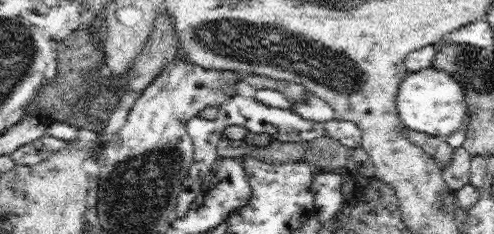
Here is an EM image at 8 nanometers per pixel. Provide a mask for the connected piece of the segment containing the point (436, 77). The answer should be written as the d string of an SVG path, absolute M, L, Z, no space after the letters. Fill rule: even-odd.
M434 66L408 72L397 97L398 116L405 128L432 136L449 137L468 123L468 103L464 90L449 73Z

